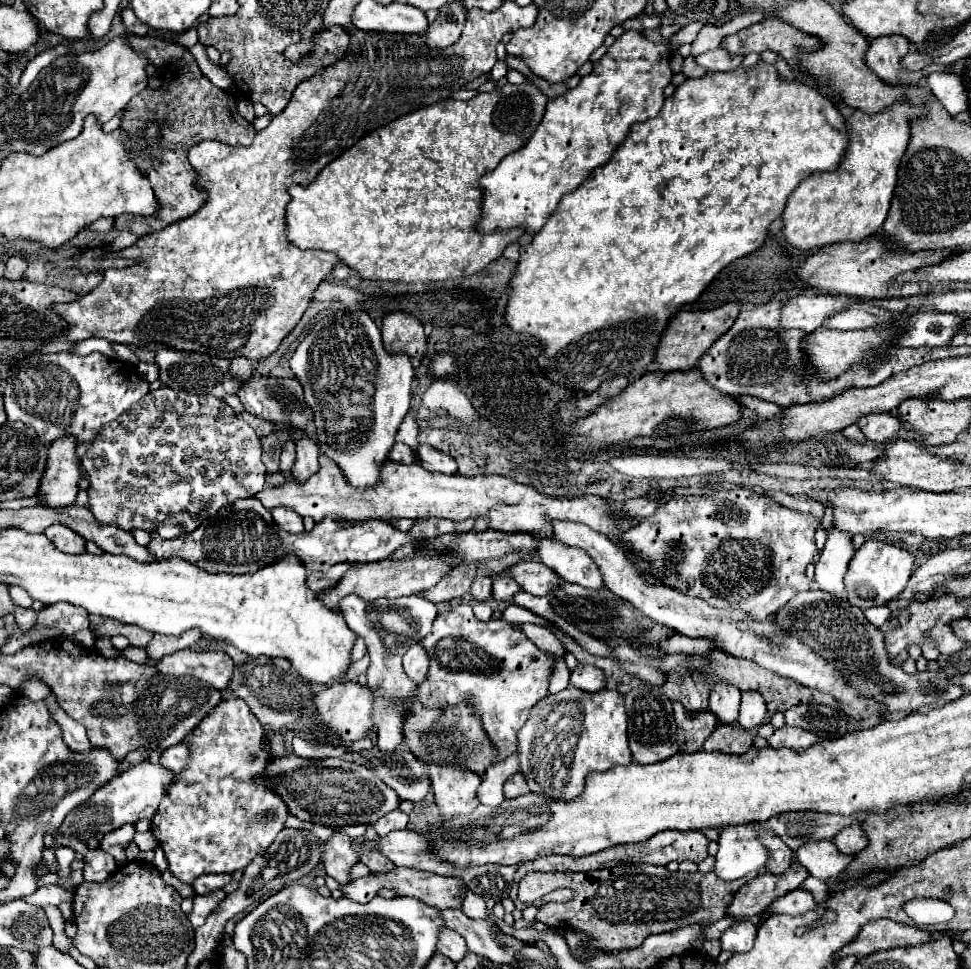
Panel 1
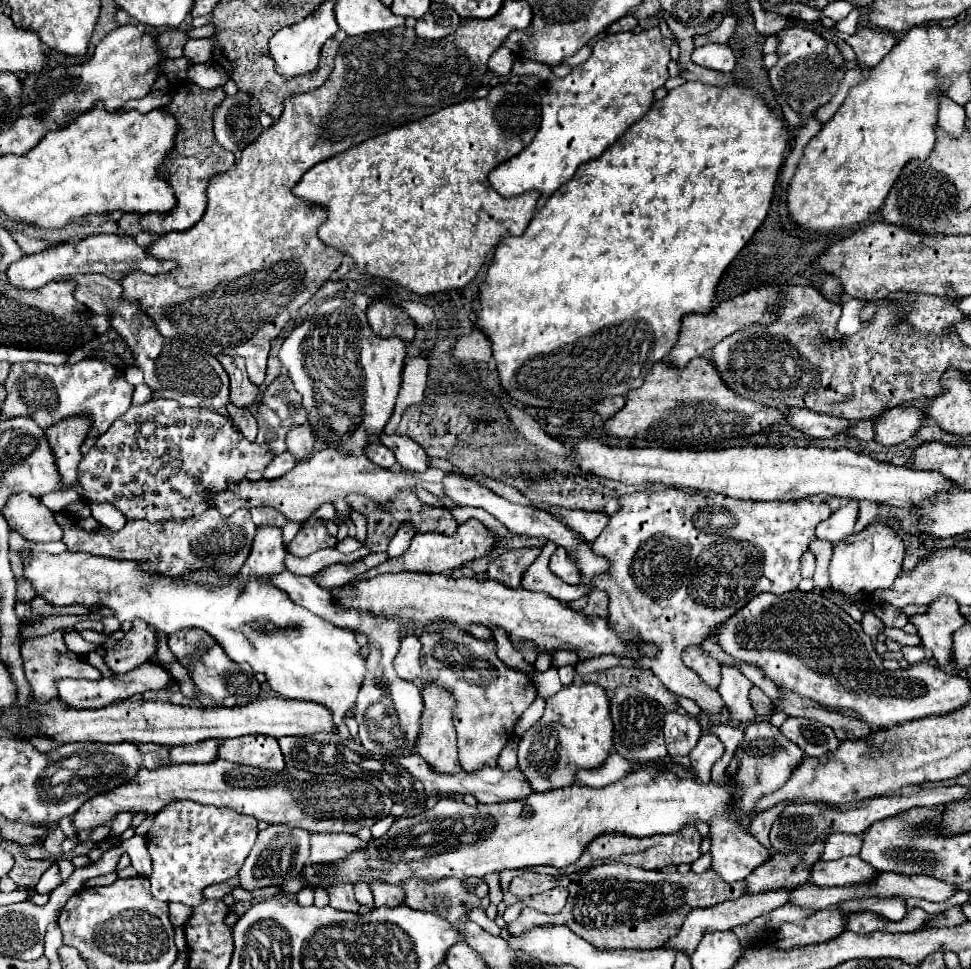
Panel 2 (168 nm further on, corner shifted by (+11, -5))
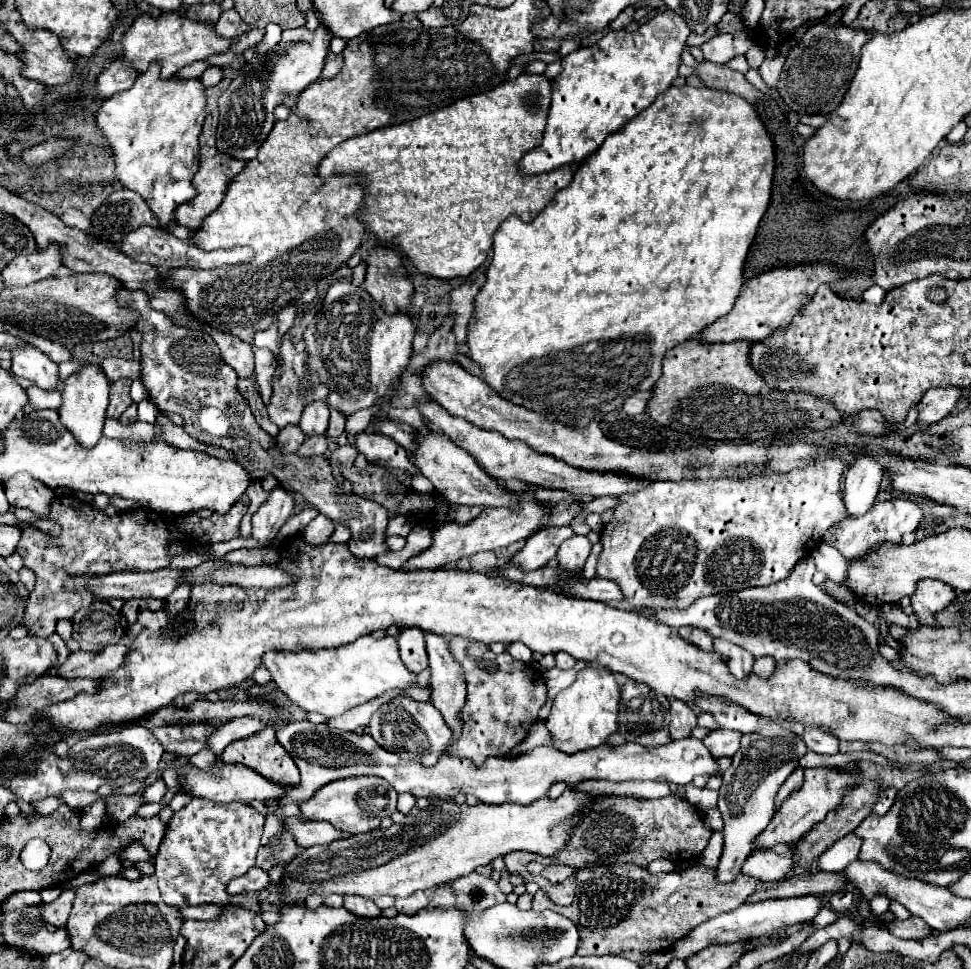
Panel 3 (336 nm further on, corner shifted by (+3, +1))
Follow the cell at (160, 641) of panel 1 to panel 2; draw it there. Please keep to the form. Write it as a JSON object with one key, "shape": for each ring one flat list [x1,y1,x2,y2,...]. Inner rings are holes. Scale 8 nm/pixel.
{"shape":[[133,620,131,630,113,648,103,650,103,662,113,674,125,674,157,652,157,640,153,630,143,620]]}

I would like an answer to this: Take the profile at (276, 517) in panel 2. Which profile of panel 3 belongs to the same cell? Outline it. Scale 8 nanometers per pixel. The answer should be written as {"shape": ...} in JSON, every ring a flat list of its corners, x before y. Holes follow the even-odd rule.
{"shape":[[253,484,253,488,249,488,247,490,247,496,249,496,249,500,251,500,251,504,249,504,249,512,253,514,267,498,269,498,269,492,261,486,261,484]]}

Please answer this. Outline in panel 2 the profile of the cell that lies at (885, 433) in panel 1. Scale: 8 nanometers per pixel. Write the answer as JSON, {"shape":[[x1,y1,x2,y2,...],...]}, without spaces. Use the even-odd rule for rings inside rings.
{"shape":[[919,406,891,408,883,412,879,420,875,420,875,442,883,446,901,444,913,438,925,420,927,420,925,410]]}

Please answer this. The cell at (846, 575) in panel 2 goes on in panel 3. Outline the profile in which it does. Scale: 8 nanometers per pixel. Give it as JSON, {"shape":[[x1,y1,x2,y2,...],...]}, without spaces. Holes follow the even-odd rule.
{"shape":[[895,498,889,502,875,504,867,514,863,514,863,518,851,518,851,516,845,518,843,522,839,522,831,530,827,530,827,534,823,536,823,542,837,548,843,554,843,558,849,562,863,560,863,558,867,558,867,554,875,552,879,548,879,544,901,544,905,534,917,530,921,518,923,518,923,510,919,504]]}

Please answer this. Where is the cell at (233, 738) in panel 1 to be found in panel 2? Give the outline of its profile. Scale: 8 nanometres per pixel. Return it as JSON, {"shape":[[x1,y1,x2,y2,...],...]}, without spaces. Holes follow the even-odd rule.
{"shape":[[171,802,163,808,147,834,149,854,153,858,153,872,149,876,151,894,161,902,181,902,195,908,203,902,203,890,211,884,225,882,241,870,247,854,257,838,257,820,231,812,229,808,201,806,195,802]]}

